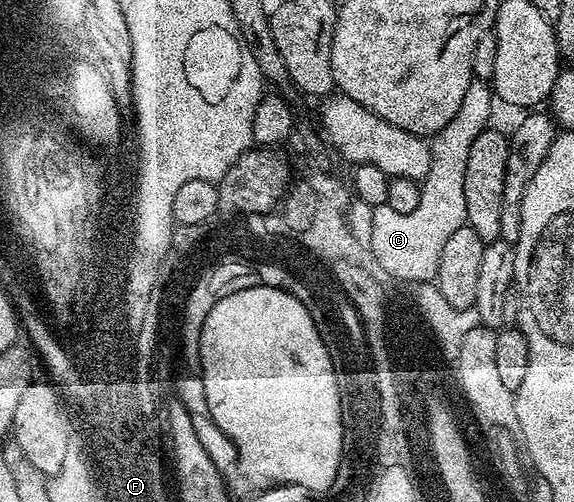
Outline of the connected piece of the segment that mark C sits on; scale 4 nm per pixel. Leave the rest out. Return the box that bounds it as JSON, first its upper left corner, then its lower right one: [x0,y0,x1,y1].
[369,80,496,281]

